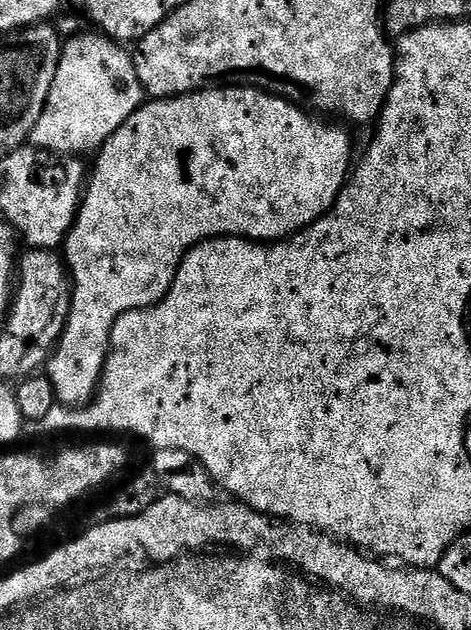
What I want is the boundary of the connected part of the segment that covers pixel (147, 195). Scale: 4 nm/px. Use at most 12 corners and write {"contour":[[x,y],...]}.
{"contour":[[240,85],[142,102],[63,244],[47,374],[98,394],[119,317],[208,239],[292,239],[353,139]]}

